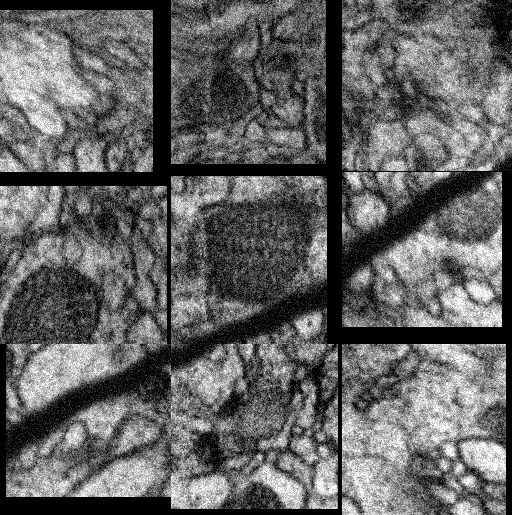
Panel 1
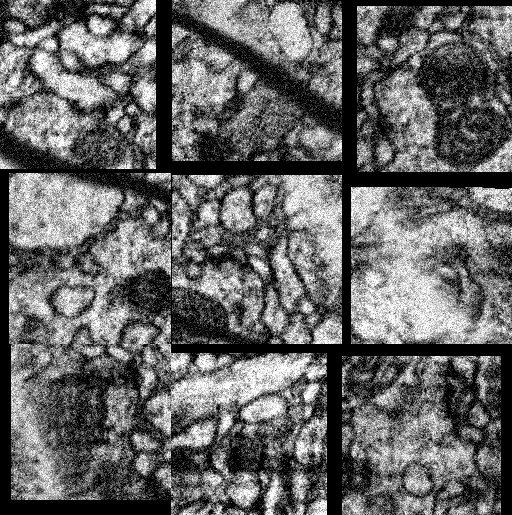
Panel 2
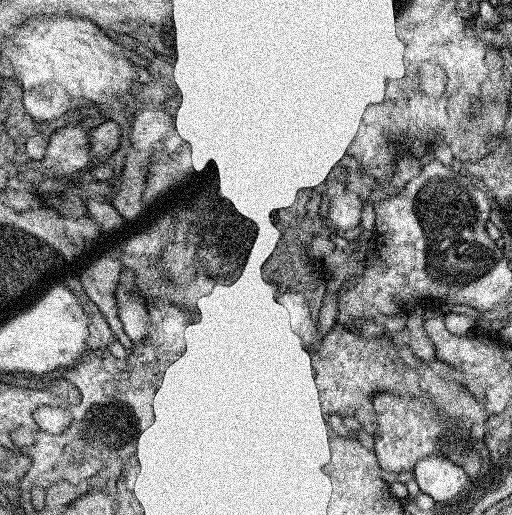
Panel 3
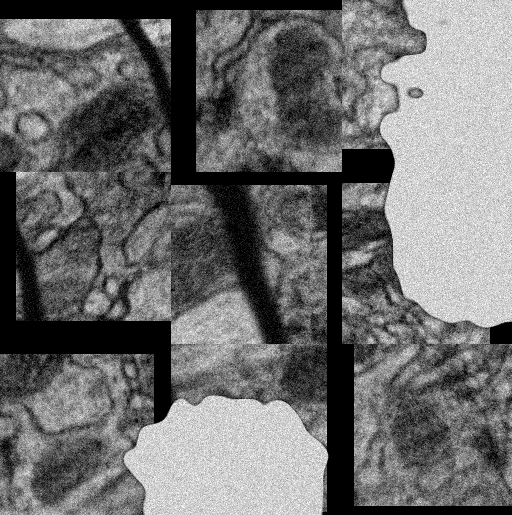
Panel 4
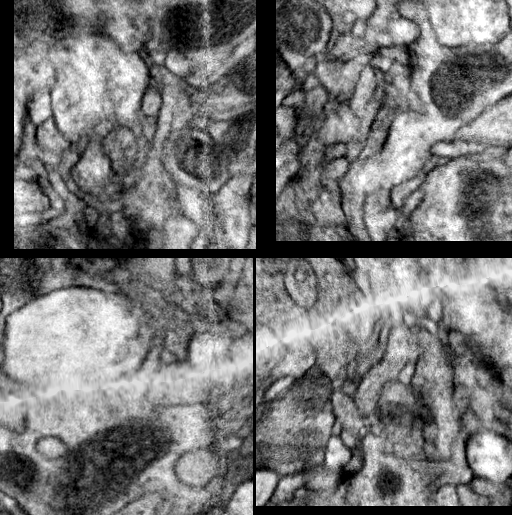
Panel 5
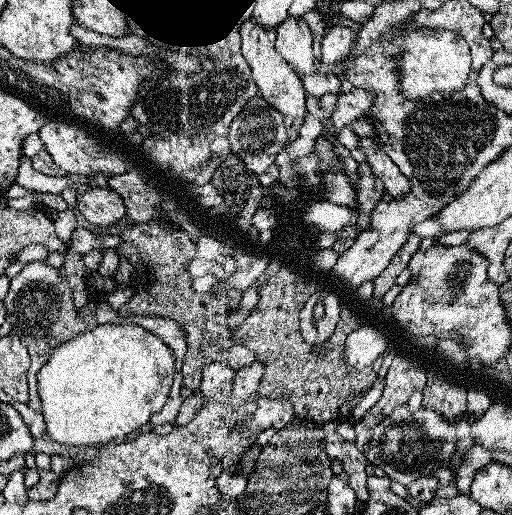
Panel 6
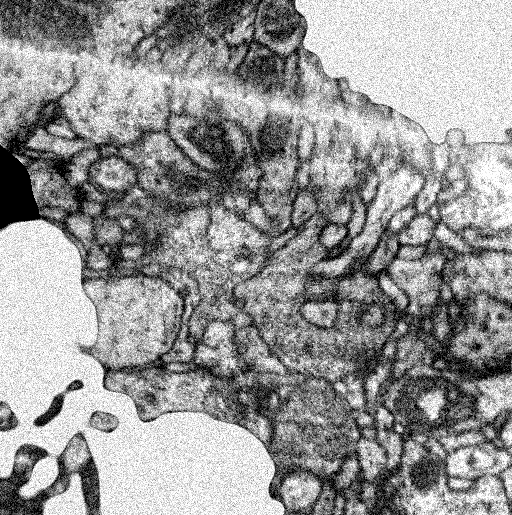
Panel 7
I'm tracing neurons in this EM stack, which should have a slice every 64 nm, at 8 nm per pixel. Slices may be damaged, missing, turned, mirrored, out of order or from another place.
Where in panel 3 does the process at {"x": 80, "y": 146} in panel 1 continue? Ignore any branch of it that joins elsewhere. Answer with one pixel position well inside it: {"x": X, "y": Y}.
{"x": 67, "y": 148}

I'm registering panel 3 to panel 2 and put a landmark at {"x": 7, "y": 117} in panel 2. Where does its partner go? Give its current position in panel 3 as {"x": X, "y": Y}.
{"x": 374, "y": 405}

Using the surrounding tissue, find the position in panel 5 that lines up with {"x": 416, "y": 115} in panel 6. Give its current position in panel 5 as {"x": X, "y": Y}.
{"x": 448, "y": 56}

